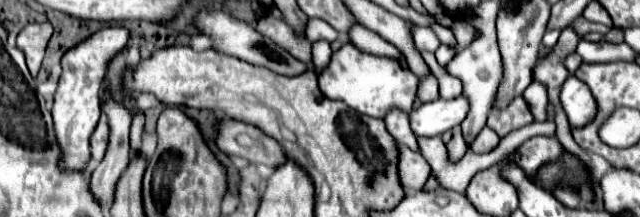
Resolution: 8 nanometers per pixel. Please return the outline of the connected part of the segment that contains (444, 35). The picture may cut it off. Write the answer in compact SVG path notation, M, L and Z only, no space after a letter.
M436 21L431 25L431 28L435 32L441 43L454 47L456 53L461 50L450 28L444 27Z

